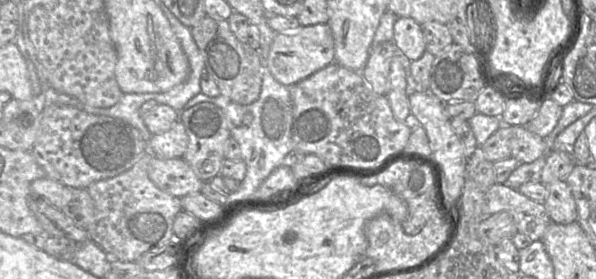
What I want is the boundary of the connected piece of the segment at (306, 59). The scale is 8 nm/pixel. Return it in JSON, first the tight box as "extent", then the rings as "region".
{"extent":[266,24,335,87],"region":[[[328,24],[300,26],[295,31],[276,33],[266,57],[266,67],[280,84],[293,87],[335,62],[335,46]]]}

